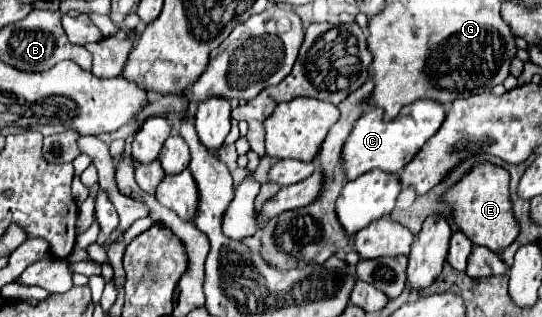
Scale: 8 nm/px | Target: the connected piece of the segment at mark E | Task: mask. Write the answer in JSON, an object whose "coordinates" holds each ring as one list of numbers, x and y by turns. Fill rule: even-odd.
{"coordinates":[[479,163,457,185,453,185,443,199,453,205,455,223,473,241,473,245,483,245,493,253,499,253,517,239,519,223,509,199,509,173,503,167]]}

